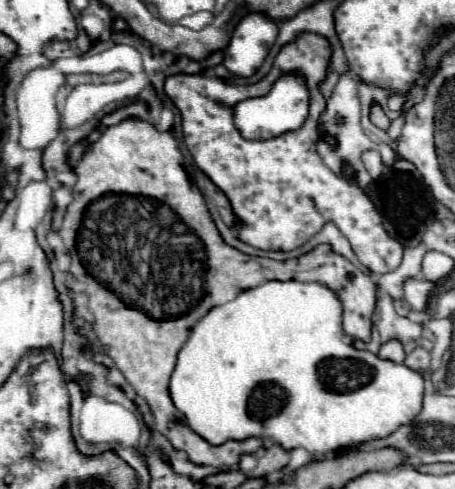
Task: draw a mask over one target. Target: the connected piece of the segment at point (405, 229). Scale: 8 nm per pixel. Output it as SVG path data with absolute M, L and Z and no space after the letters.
M398 158L394 166L384 168L382 176L378 180L370 180L370 184L364 188L368 198L374 202L376 210L382 216L382 224L388 230L388 234L398 240L402 246L418 246L422 242L422 236L426 234L428 222L436 220L436 202L424 184L420 172L416 166L404 158Z

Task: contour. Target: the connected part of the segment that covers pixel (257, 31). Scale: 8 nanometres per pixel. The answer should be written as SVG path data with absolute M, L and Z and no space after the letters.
M264 12L246 14L224 48L224 66L236 76L252 76L276 40L276 22Z

